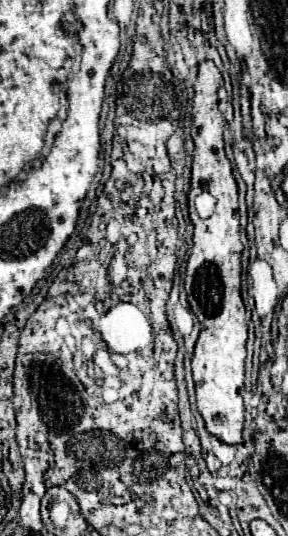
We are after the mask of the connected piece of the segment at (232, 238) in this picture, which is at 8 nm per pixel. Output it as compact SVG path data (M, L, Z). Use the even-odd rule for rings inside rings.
M211 60L199 64L193 98L191 138L195 142L193 174L189 190L189 216L195 226L193 248L187 260L185 290L187 300L201 322L201 334L195 344L191 360L193 380L197 390L197 410L205 420L209 434L225 444L241 444L243 432L243 396L245 379L245 342L247 322L241 300L241 252L239 240L239 212L237 212L237 184L231 174L231 164L223 150L223 116L217 108L217 90L223 86L223 76ZM209 192L217 198L217 208L211 218L201 220L193 208L197 194Z

